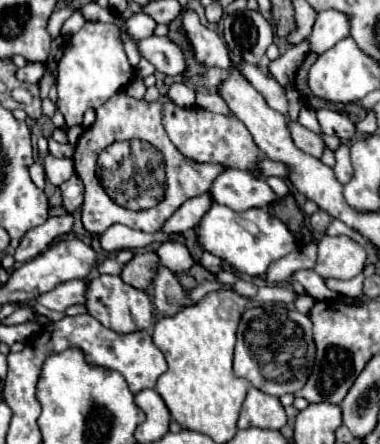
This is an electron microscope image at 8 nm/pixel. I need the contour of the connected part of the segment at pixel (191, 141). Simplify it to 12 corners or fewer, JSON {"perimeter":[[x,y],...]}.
{"perimeter":[[179,108],[165,130],[183,156],[257,172],[265,156],[235,116]]}

